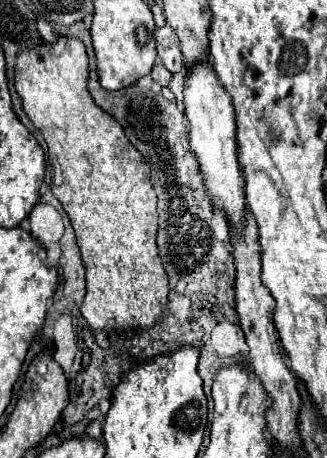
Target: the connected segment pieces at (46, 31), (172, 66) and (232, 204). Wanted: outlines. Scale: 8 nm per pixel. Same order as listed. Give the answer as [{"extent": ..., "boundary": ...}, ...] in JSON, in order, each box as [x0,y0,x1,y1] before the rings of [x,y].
[{"extent":[35,17,57,43],"boundary":[[[37,17],[35,25],[37,25],[37,31],[39,31],[39,35],[41,35],[41,37],[43,37],[47,43],[53,43],[53,41],[57,41],[57,35],[55,35],[55,31],[53,31],[53,27],[51,27],[49,23],[45,23],[43,19],[39,19],[39,17]]]},{"extent":[153,25,183,73],"boundary":[[[169,25],[155,27],[153,37],[155,37],[155,43],[157,43],[157,55],[159,55],[161,63],[171,73],[183,71],[183,55],[181,55],[181,49],[179,49],[179,39],[171,31],[171,27]]]},{"extent":[183,59,245,227],"boundary":[[[197,59],[189,67],[183,85],[183,103],[185,117],[189,121],[191,131],[191,149],[201,163],[201,175],[205,179],[205,189],[213,205],[219,205],[227,221],[241,227],[241,217],[245,211],[245,177],[241,175],[241,167],[237,161],[237,145],[235,145],[235,113],[231,107],[231,97],[221,85],[211,59]]]}]

